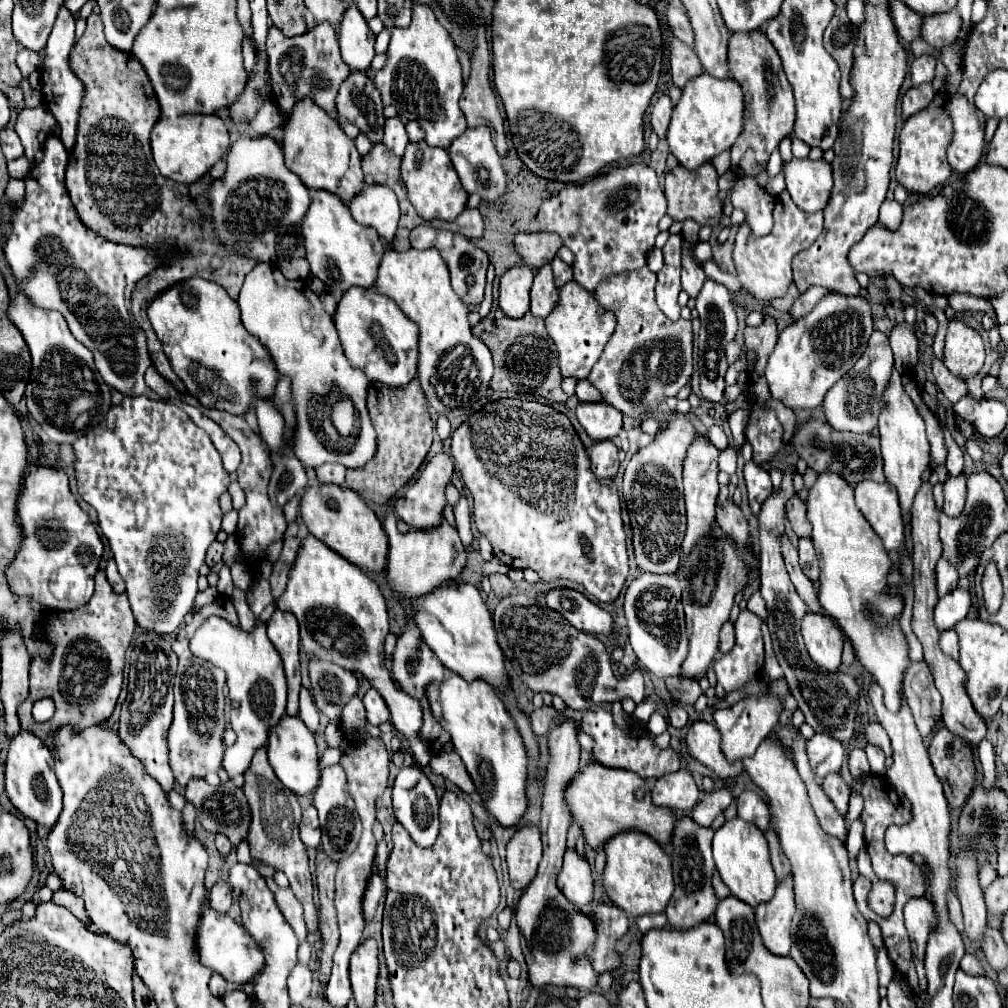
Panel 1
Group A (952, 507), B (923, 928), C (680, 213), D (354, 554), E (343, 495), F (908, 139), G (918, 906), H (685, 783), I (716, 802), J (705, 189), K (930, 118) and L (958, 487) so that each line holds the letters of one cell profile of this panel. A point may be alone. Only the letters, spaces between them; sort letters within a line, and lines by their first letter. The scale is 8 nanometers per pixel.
A L
B G
C J
D E
F K
H
I

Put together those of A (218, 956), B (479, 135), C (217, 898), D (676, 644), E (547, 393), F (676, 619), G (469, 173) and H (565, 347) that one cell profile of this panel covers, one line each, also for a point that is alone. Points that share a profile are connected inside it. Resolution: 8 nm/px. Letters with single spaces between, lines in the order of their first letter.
A
B G
C
D F
E
H

